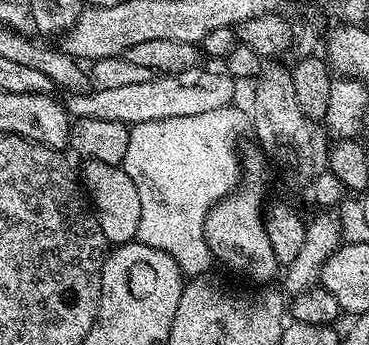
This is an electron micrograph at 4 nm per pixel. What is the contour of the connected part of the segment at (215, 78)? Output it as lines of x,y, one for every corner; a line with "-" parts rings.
205,69
154,76
151,80
145,80
143,84
127,84
120,88
94,89
88,93
69,94
63,105
70,119
119,120
127,127
151,120
171,120
171,116
203,116
203,112
215,112
215,108
230,105
234,101
235,86
234,79
230,78
228,73
220,69

